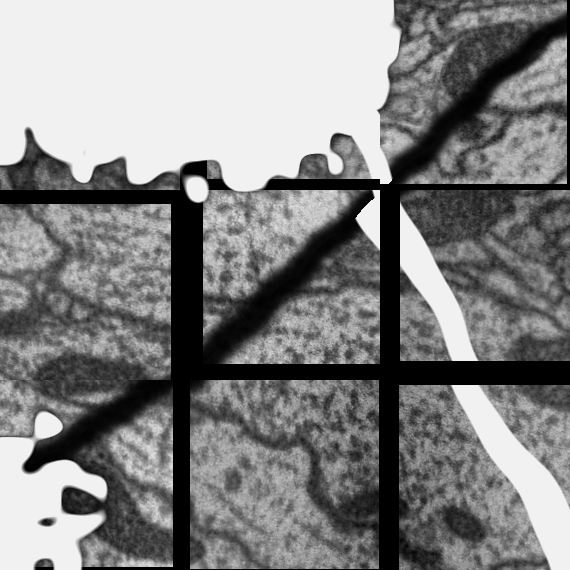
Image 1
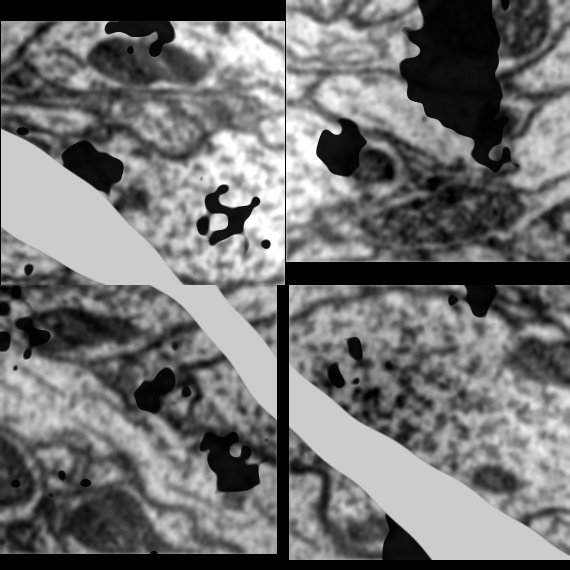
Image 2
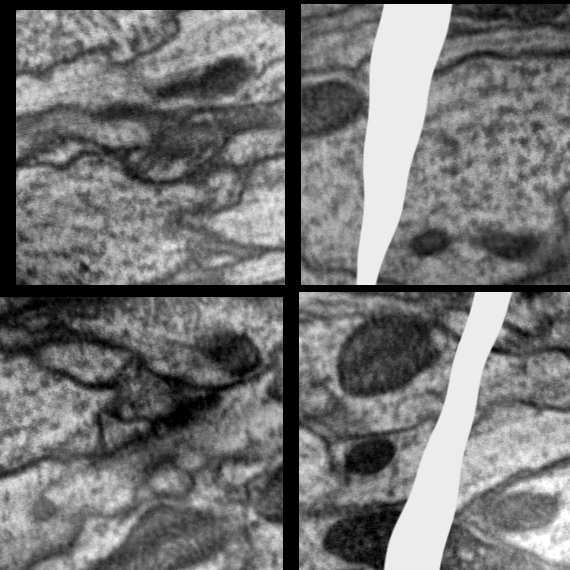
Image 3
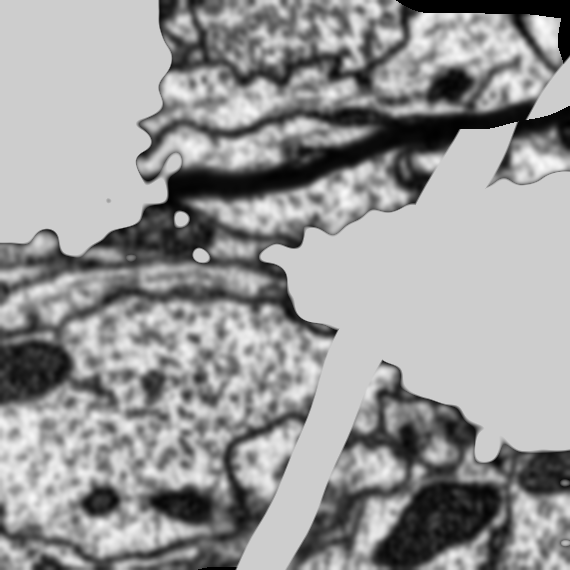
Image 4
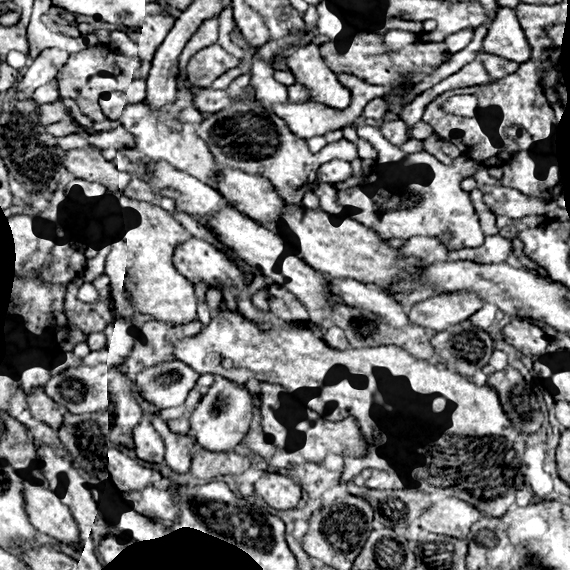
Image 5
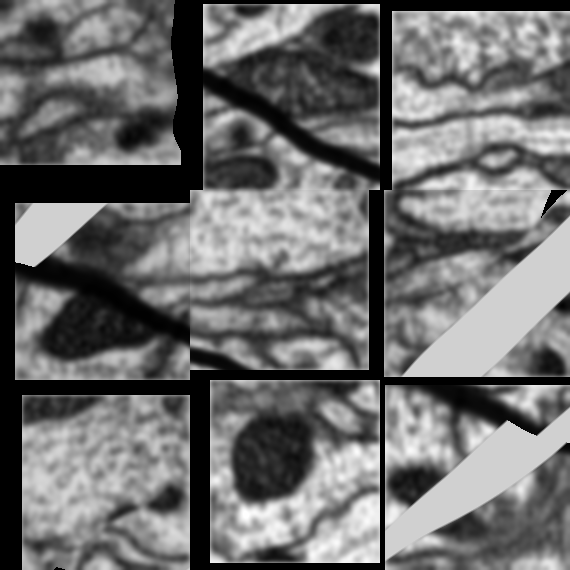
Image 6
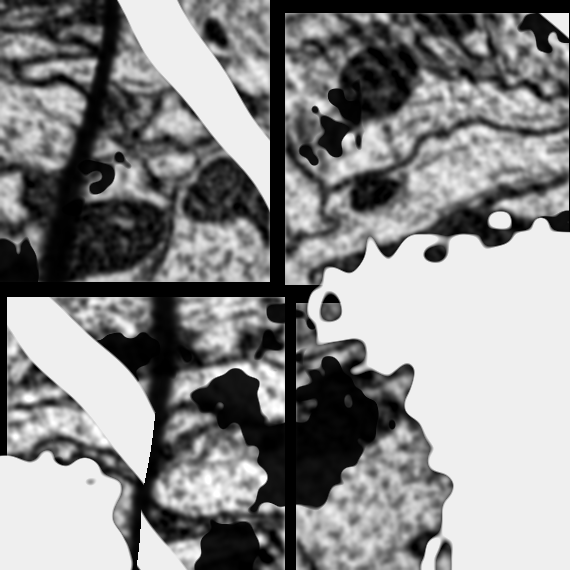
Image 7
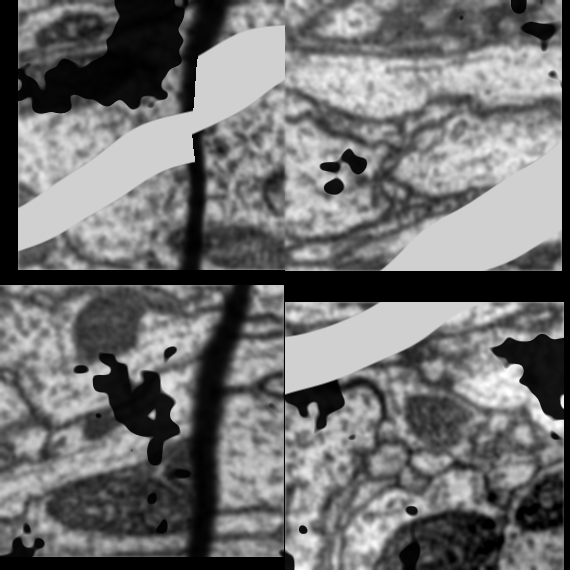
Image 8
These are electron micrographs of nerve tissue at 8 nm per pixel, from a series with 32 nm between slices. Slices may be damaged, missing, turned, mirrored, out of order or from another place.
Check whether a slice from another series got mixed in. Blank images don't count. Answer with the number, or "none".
5

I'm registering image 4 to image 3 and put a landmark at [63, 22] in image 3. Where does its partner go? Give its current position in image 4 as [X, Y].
[298, 22]

